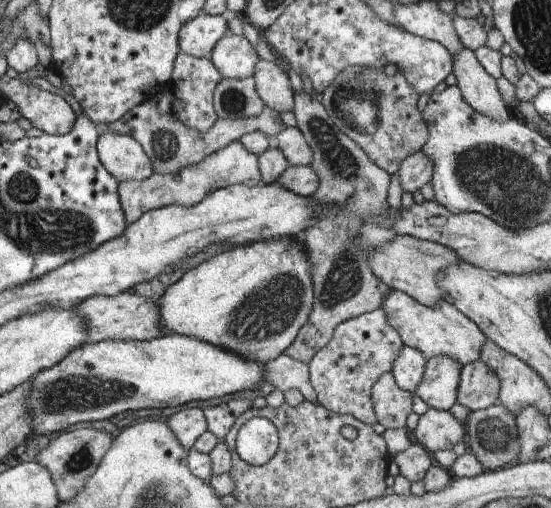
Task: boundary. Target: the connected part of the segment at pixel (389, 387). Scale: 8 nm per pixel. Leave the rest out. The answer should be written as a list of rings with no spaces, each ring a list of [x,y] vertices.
[[[391,372],[382,374],[372,390],[377,422],[386,429],[405,428],[406,418],[412,412],[412,396],[413,392],[398,386]]]

